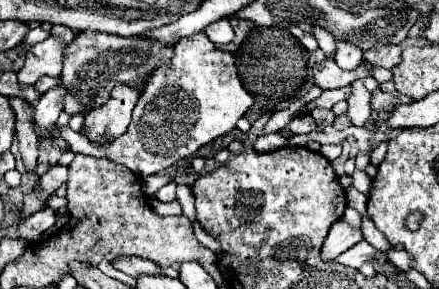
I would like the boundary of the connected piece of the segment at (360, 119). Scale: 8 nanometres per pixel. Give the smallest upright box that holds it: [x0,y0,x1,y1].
[346,80,370,126]

